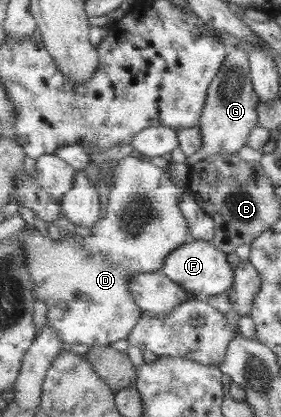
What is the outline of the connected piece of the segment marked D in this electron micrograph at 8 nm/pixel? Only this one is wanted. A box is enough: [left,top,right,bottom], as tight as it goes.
[19,154,192,347]

